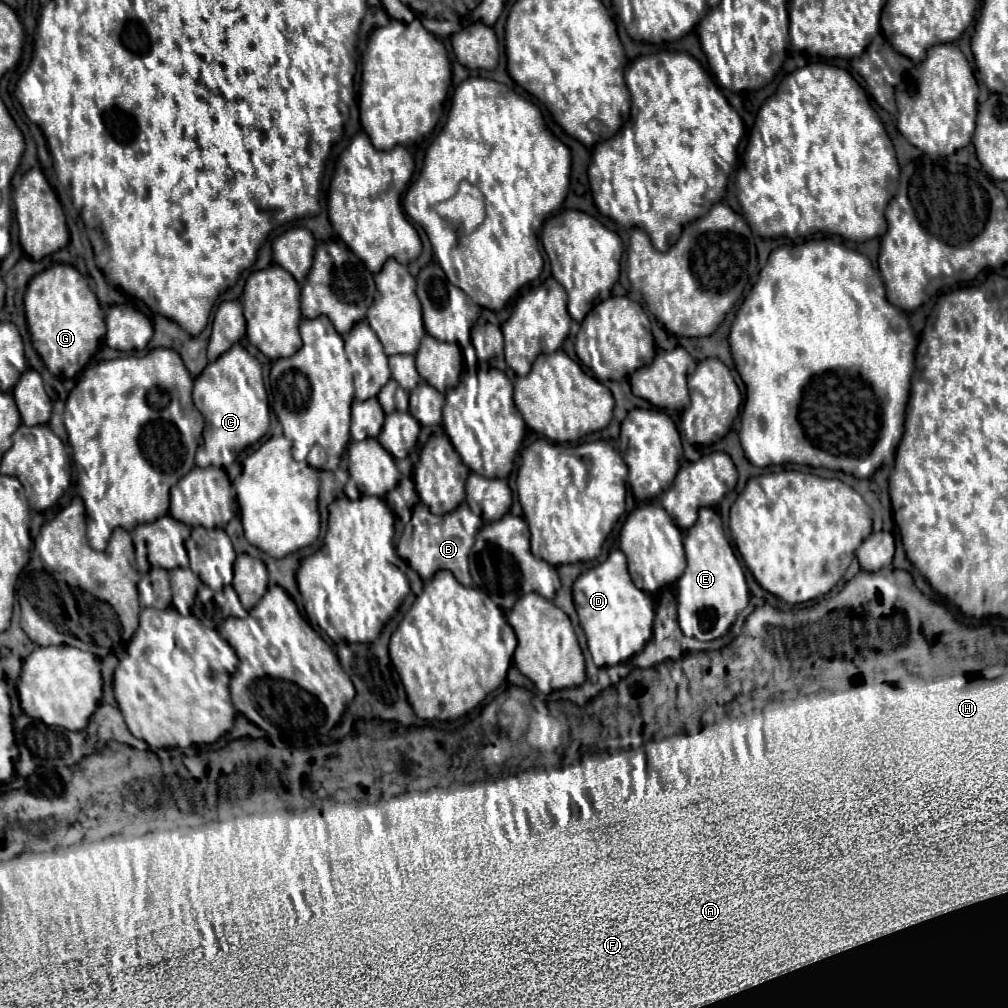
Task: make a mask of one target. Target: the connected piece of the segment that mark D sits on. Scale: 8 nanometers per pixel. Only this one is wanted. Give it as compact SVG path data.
M611 550L609 558L605 562L601 562L599 566L591 568L589 572L581 574L575 580L573 602L575 602L581 626L585 630L587 646L589 646L589 652L593 656L595 666L613 666L613 664L619 664L619 662L627 662L633 654L641 652L651 638L653 616L655 616L653 598L647 592L635 588L635 584L631 582L631 576L627 572L627 558L625 558L625 554L621 554L621 550Z

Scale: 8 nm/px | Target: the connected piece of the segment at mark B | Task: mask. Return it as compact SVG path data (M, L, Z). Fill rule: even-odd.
M419 502L413 508L413 516L403 530L403 536L396 546L396 551L403 560L409 562L409 566L423 580L429 580L437 570L451 570L453 576L463 586L471 586L473 580L469 574L469 553L482 524L481 517L472 512L466 503L461 504L447 516L437 518L435 514L429 512L425 504Z

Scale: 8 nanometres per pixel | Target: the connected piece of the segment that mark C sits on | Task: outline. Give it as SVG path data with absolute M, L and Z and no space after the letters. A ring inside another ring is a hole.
M233 344L217 362L207 364L207 368L195 378L193 386L195 408L205 418L203 442L197 448L197 466L227 468L238 456L237 452L261 440L269 428L269 402L263 386L261 364L251 356L241 344Z

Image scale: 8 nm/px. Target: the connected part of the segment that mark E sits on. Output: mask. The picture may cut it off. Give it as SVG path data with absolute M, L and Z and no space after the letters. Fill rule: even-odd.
M701 508L697 524L691 526L683 538L687 568L677 580L677 608L679 626L685 636L697 640L715 640L723 636L735 622L737 614L749 602L749 588L743 568L725 538L719 514L713 508Z

